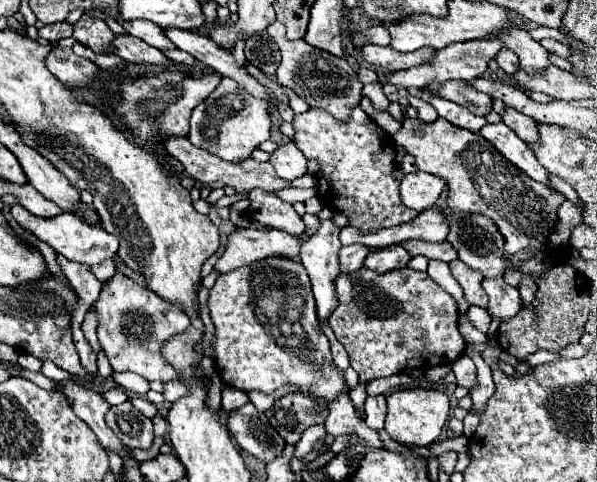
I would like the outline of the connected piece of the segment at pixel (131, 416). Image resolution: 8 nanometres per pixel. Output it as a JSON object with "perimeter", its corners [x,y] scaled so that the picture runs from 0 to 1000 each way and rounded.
{"perimeter":[[[218,830],[201,842],[188,842],[178,859],[178,880],[191,892],[191,900],[204,913],[208,925],[248,934],[258,913],[255,871],[238,863]]]}

